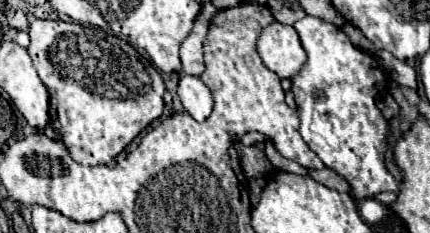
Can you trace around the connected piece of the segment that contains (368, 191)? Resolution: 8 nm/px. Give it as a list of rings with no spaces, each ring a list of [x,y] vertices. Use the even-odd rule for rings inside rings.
[[[304,17],[294,23],[294,29],[298,31],[302,47],[308,55],[304,67],[292,79],[292,93],[298,105],[302,139],[322,159],[322,163],[328,169],[332,169],[334,173],[338,173],[340,177],[348,181],[354,193],[354,199],[376,197],[378,193],[384,193],[384,191],[394,191],[394,193],[400,191],[400,183],[386,169],[390,123],[382,115],[380,107],[376,105],[382,99],[382,95],[388,91],[388,83],[390,83],[388,71],[378,63],[374,55],[356,49],[340,27],[320,17]]]

